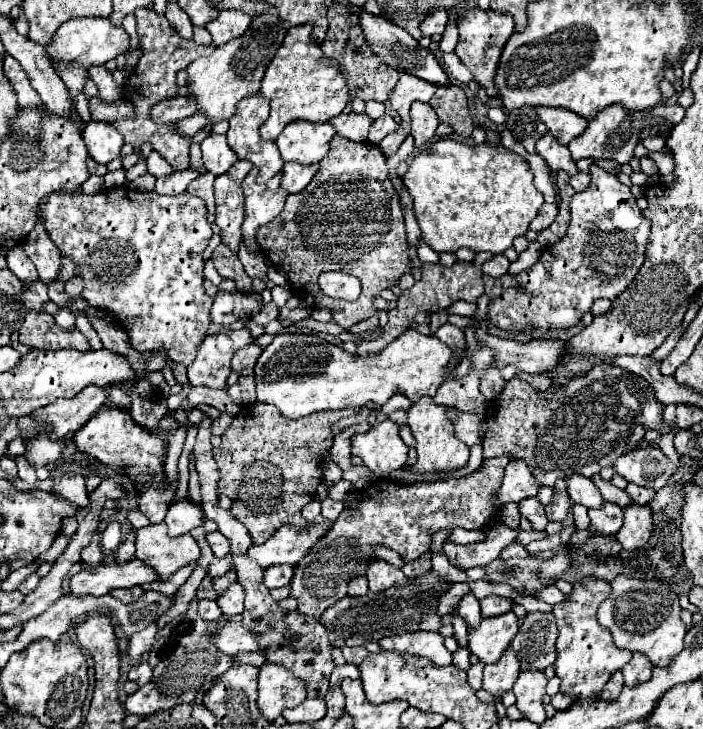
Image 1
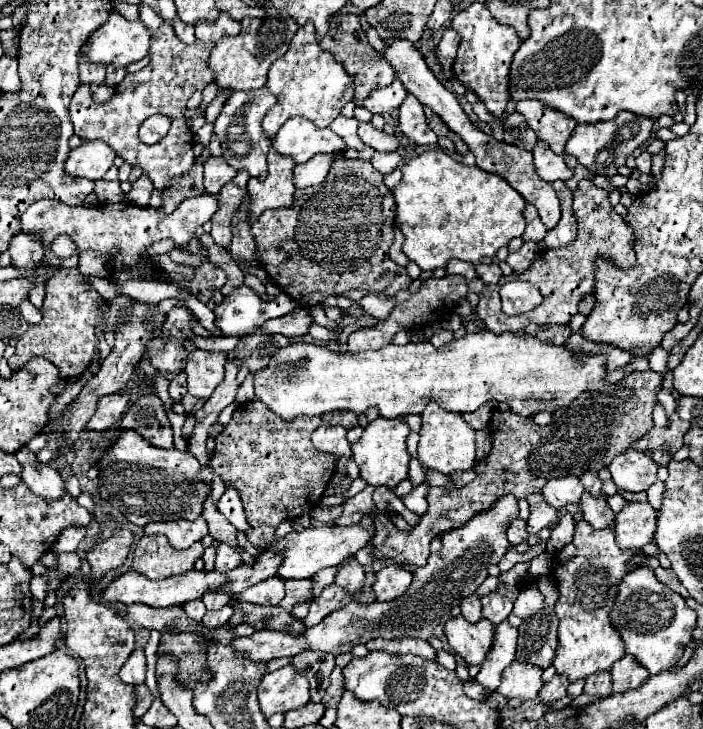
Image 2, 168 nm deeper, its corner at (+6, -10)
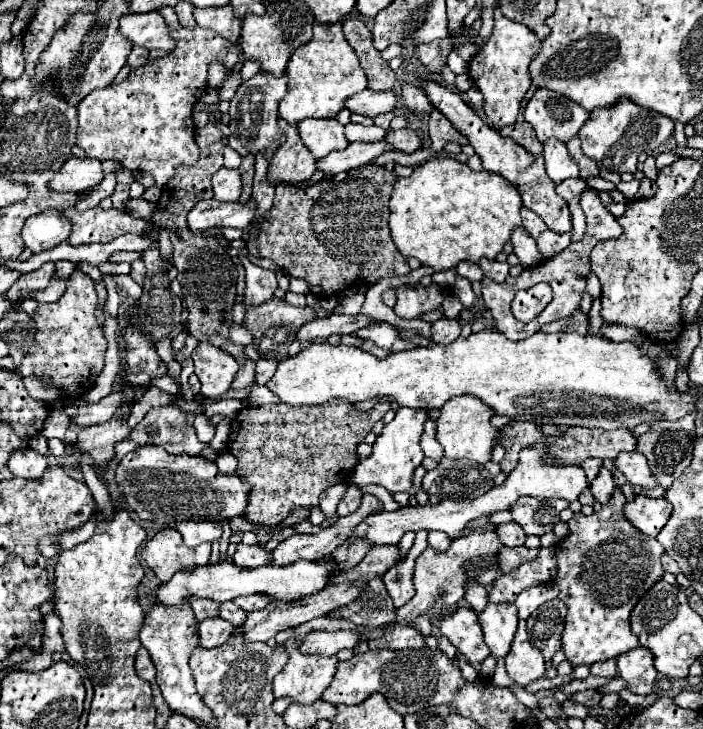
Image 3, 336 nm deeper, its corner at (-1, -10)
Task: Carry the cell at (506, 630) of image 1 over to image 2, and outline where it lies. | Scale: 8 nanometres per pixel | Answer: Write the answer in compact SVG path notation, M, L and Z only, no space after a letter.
M462 615L448 619L444 625L444 635L454 653L458 653L466 665L482 665L492 641L494 623L480 619L478 623L468 623Z

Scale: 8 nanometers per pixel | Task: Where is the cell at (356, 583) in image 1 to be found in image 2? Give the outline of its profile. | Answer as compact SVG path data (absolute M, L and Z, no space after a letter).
M350 557L350 559L346 559L346 563L338 569L334 583L340 585L340 587L344 587L344 589L350 591L350 593L356 593L356 591L362 589L364 577L366 577L366 575L364 575L364 567L362 567L354 557Z

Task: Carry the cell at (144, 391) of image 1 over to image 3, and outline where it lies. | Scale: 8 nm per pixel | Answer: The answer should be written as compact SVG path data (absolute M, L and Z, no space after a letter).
M163 405L163 407L153 407L129 433L129 437L115 447L115 459L127 455L133 451L137 445L159 445L169 453L187 453L187 455L199 455L203 449L203 443L197 439L195 429L187 425L185 413L177 405Z

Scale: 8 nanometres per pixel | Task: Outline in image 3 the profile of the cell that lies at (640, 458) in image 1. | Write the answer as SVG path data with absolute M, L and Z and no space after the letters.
M623 451L623 453L619 453L617 459L615 459L615 465L627 477L627 481L633 487L649 491L649 489L655 489L659 485L659 481L655 479L653 471L647 465L647 459L639 451Z

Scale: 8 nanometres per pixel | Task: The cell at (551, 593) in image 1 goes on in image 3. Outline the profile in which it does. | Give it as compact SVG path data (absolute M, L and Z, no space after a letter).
M543 583L543 585L535 585L531 589L525 589L515 599L515 605L519 609L519 619L527 619L537 607L555 599L557 595L559 595L559 587L555 583Z

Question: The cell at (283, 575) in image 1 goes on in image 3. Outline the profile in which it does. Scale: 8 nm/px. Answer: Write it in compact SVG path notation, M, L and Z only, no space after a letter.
M255 593L255 595L249 595L249 597L239 597L239 599L235 599L235 605L241 607L243 611L265 609L269 603L271 603L271 599L269 599L267 595L261 595L261 593Z

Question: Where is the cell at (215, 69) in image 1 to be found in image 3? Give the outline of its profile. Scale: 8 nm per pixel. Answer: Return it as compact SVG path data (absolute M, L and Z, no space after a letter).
M287 1L269 7L265 15L245 15L241 37L239 37L241 53L245 55L245 59L255 59L261 65L263 73L281 77L293 51L311 39L313 23L315 17L311 15L311 9L299 1Z

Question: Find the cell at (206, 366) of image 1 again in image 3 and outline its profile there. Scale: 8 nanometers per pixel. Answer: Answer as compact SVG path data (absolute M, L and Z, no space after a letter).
M199 343L195 347L193 361L195 375L201 381L201 395L209 399L221 397L231 387L231 381L239 369L237 361L229 353L207 343Z

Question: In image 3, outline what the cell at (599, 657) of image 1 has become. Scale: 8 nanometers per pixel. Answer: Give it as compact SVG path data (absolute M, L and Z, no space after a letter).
M615 489L607 507L591 515L575 513L569 519L569 535L557 543L559 571L555 583L561 589L559 599L567 605L561 641L573 667L617 659L621 653L635 649L639 643L631 633L629 613L645 591L663 577L663 547L657 539L647 539L631 527L623 515L625 503L625 495Z

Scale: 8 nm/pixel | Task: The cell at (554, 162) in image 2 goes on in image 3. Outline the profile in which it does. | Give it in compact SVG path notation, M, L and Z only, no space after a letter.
M557 139L545 141L543 159L545 159L547 175L555 185L561 183L563 179L579 177L579 165L569 157L567 147L563 143L559 143Z

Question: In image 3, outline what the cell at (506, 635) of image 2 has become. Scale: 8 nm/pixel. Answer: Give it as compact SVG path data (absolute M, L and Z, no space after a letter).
M489 603L483 613L479 613L479 621L485 633L485 643L491 649L495 659L505 659L511 651L511 643L517 633L517 607L515 603L493 605Z

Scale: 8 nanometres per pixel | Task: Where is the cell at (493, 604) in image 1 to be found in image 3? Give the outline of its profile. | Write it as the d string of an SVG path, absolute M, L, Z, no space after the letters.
M555 545L541 547L539 555L531 561L525 561L515 571L501 575L489 593L491 603L513 603L521 591L539 583L551 583L557 575Z

